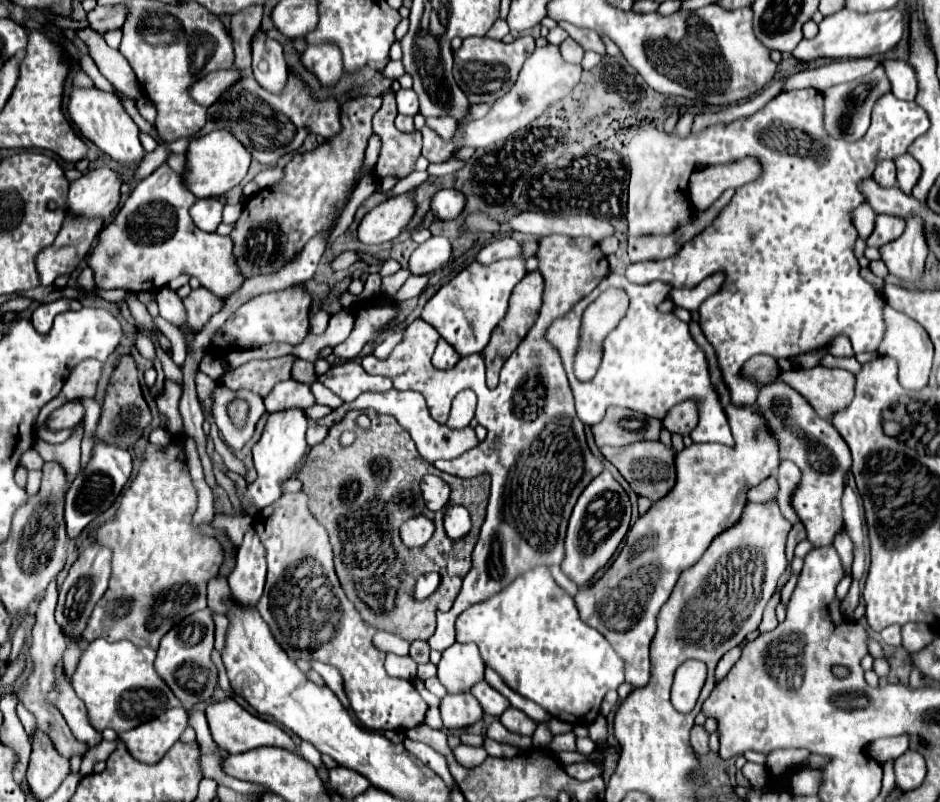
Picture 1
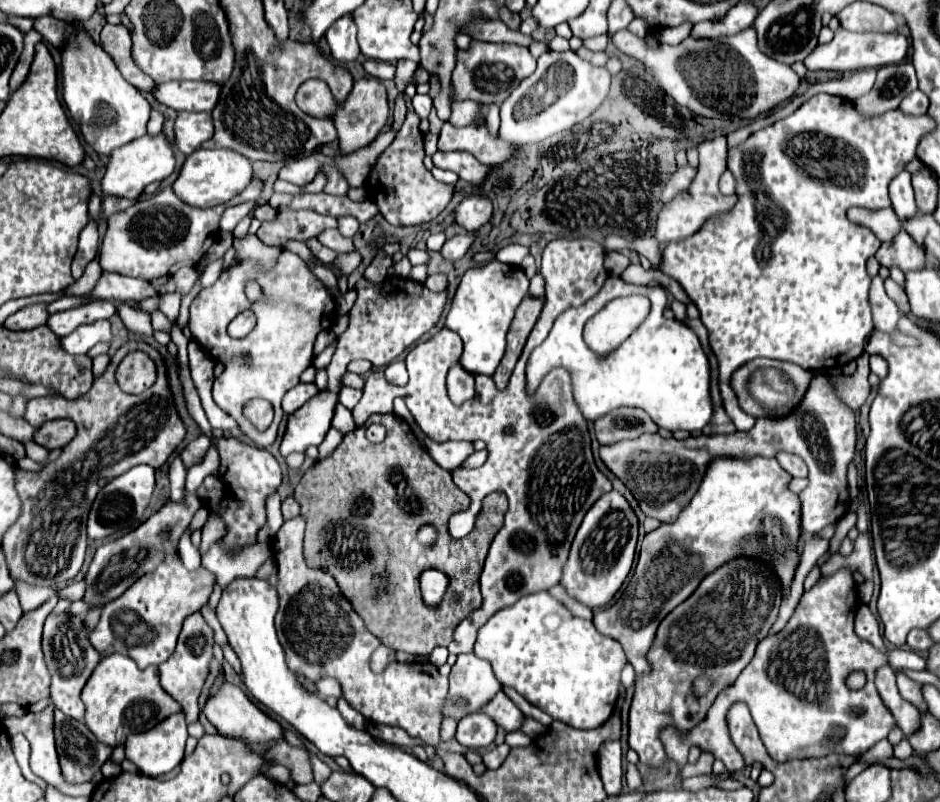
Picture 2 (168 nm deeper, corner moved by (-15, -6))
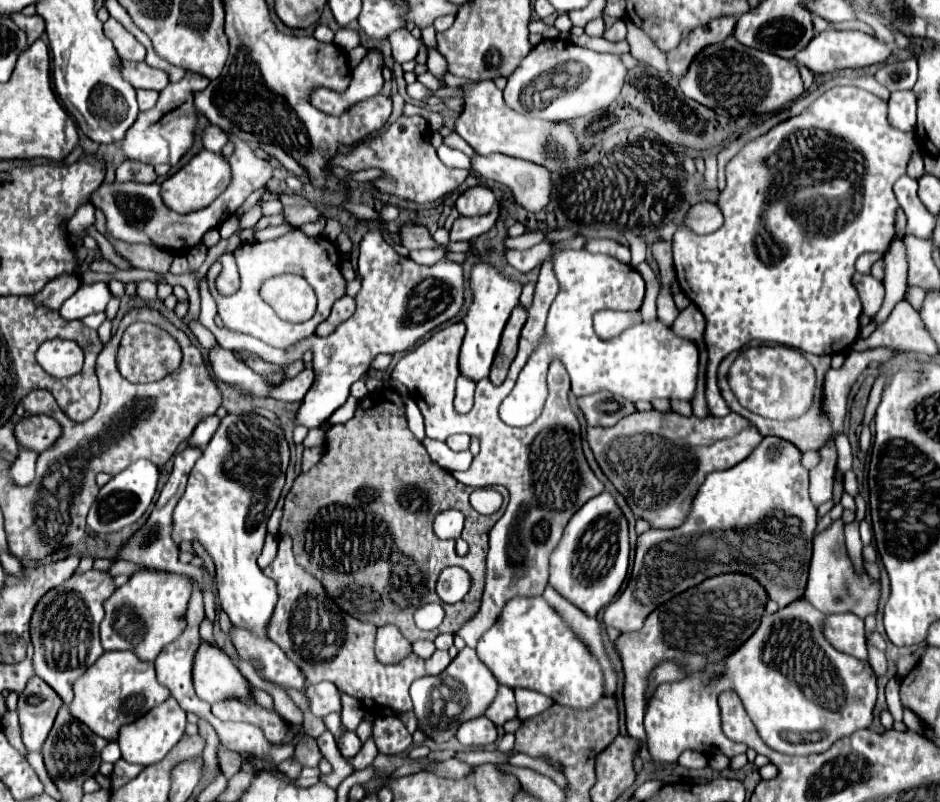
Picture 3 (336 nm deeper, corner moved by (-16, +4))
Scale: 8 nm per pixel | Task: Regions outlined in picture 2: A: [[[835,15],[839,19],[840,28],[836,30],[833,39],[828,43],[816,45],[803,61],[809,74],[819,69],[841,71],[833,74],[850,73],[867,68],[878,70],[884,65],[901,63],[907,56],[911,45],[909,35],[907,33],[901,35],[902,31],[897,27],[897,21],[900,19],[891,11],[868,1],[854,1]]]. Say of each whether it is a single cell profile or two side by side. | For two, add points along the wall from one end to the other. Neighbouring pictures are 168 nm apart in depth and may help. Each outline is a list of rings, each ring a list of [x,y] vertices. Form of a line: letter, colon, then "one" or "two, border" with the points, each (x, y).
A: two, border (840, 28), (859, 32), (891, 32), (900, 30)

